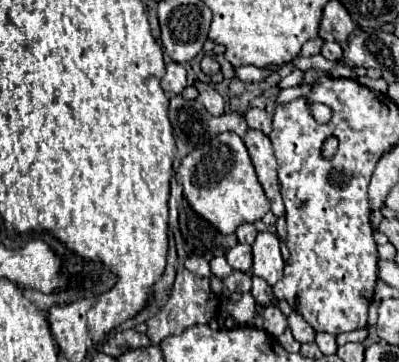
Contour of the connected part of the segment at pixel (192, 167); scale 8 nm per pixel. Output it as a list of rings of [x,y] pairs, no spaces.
[[[226,131],[208,145],[194,149],[182,159],[178,173],[182,177],[184,197],[188,199],[190,207],[224,235],[234,233],[242,223],[262,219],[270,211],[270,203],[256,177],[246,145],[236,133]]]

